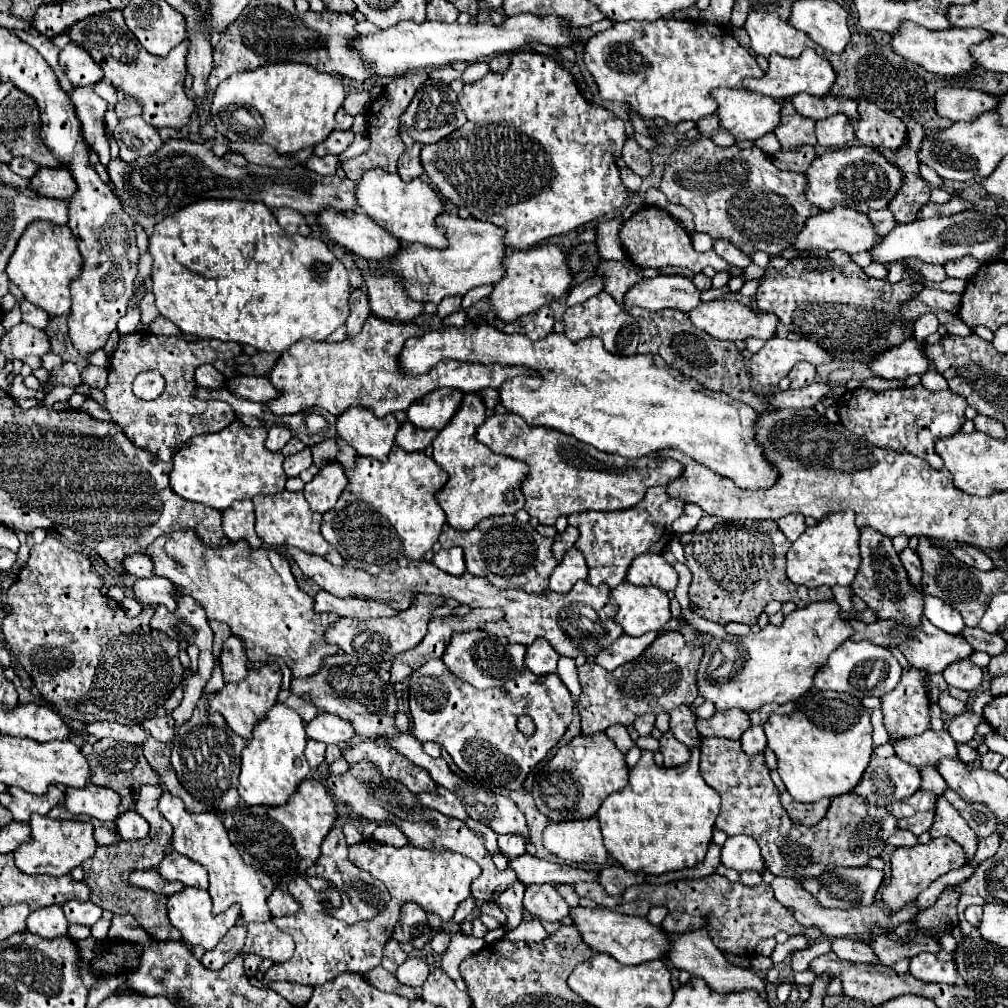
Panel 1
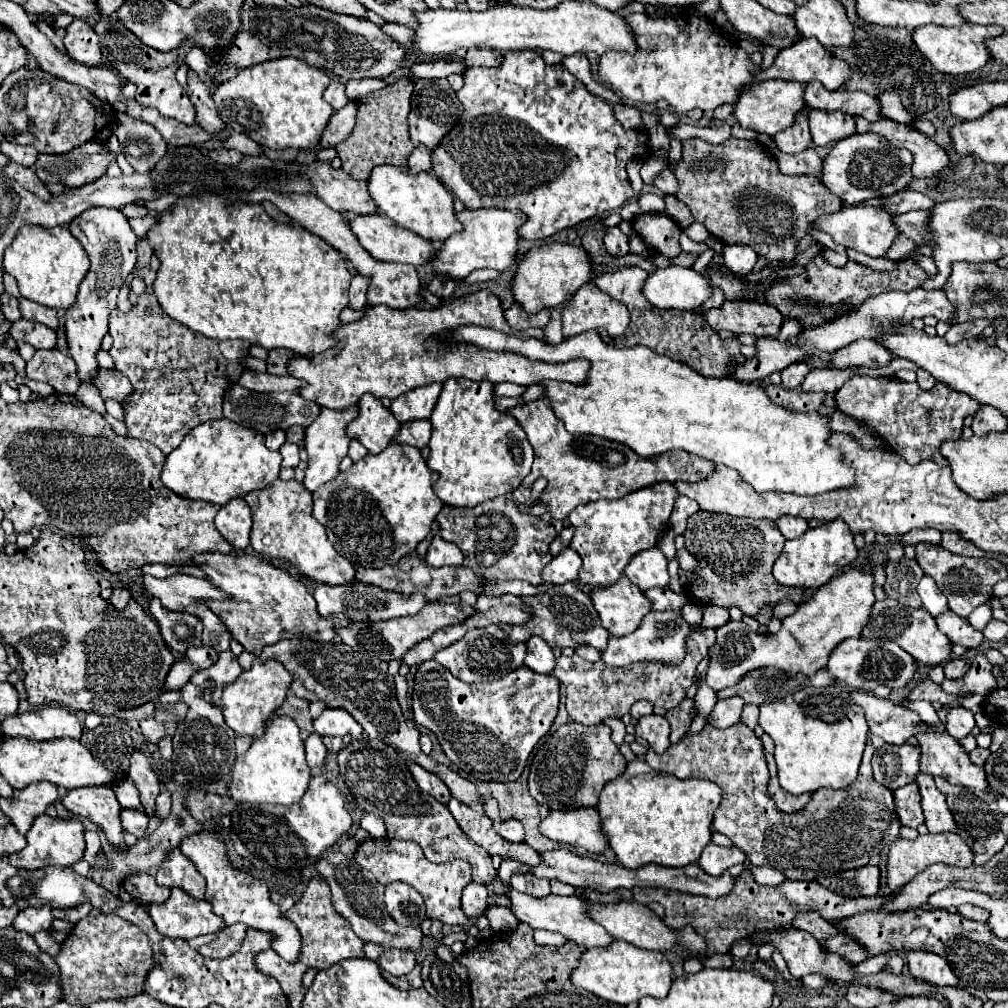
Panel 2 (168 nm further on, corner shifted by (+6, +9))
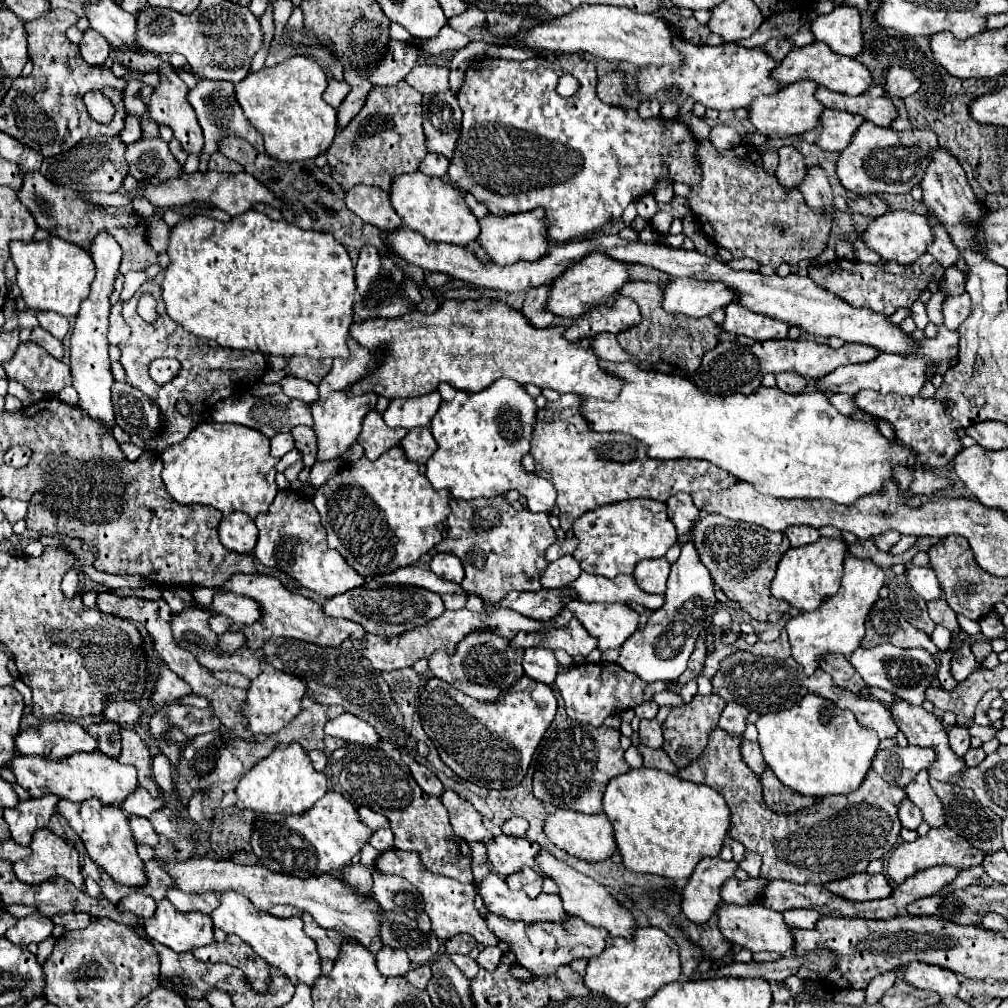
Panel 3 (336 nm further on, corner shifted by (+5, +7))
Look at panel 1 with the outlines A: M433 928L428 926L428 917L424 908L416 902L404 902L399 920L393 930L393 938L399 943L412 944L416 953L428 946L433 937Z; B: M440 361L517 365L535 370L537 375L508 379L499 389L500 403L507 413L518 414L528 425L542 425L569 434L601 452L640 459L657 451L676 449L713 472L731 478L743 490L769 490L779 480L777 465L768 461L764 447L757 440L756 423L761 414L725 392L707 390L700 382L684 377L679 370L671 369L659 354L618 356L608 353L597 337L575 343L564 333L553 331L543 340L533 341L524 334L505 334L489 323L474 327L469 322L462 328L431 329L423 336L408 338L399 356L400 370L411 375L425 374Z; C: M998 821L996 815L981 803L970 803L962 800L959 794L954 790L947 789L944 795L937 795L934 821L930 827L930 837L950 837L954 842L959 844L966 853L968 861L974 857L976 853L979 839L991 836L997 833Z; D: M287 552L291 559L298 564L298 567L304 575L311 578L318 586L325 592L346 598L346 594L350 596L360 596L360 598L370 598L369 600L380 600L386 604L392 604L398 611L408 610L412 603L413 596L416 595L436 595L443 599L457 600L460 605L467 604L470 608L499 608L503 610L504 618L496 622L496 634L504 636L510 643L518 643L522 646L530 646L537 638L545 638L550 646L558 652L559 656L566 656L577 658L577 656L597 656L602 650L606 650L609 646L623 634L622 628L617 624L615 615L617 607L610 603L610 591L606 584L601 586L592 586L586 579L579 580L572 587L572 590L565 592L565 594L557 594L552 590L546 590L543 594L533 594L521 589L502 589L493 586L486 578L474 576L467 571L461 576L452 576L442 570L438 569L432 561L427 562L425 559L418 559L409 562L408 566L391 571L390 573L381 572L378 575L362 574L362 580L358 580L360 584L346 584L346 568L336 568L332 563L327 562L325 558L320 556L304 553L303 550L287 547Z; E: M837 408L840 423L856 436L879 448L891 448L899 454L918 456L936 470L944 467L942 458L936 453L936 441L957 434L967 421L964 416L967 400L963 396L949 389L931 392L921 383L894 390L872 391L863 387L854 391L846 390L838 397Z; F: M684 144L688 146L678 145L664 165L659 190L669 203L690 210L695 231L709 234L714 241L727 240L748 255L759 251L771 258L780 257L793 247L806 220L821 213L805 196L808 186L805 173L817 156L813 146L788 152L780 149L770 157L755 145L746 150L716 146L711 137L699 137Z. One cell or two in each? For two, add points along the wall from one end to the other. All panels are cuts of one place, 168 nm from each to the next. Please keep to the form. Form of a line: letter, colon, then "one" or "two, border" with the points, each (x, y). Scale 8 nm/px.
A: one
B: one
C: two, border (944, 795), (945, 799), (959, 813), (978, 839)
D: one
E: one
F: two, border (771, 156), (771, 160), (780, 169), (804, 173)

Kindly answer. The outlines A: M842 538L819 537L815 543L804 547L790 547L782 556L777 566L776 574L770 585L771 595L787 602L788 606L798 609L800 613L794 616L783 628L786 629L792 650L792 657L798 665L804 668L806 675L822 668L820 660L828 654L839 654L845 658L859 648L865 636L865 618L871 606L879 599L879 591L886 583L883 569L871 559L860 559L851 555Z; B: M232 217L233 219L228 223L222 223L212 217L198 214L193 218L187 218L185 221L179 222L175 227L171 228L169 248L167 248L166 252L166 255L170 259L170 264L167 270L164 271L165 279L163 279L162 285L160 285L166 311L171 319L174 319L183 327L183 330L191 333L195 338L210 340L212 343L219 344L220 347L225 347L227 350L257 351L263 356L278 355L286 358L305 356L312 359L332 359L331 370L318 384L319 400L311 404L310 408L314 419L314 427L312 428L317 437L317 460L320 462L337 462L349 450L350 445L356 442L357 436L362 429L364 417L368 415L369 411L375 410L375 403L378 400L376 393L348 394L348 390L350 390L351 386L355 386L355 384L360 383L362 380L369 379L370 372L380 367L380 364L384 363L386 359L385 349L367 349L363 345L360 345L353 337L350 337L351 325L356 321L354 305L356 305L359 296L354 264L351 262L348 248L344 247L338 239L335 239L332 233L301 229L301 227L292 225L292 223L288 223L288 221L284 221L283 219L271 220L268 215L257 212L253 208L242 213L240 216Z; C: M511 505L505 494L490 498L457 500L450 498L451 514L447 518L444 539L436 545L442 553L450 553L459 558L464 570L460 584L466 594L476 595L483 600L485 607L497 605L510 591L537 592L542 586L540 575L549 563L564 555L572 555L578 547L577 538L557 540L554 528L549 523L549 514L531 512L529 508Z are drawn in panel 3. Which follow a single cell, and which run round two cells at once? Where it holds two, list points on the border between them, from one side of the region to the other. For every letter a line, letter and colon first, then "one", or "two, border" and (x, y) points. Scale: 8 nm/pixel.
A: two, border (848, 550), (844, 555), (843, 572), (836, 592), (817, 609), (800, 612)
B: two, border (349, 337), (346, 339), (349, 350), (347, 357), (337, 357), (332, 360)
C: two, border (558, 540), (544, 552), (544, 557), (549, 562)

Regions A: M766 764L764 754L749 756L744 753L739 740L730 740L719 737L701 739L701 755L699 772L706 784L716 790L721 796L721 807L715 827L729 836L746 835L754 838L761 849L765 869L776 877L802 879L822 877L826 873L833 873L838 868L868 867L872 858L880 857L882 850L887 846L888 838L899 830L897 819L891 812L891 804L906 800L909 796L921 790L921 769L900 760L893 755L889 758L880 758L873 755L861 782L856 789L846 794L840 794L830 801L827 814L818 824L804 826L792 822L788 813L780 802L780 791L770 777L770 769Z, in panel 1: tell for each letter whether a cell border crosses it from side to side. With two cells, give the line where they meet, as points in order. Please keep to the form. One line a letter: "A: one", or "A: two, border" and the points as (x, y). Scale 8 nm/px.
A: two, border (851, 792), (863, 796), (875, 805), (889, 808)

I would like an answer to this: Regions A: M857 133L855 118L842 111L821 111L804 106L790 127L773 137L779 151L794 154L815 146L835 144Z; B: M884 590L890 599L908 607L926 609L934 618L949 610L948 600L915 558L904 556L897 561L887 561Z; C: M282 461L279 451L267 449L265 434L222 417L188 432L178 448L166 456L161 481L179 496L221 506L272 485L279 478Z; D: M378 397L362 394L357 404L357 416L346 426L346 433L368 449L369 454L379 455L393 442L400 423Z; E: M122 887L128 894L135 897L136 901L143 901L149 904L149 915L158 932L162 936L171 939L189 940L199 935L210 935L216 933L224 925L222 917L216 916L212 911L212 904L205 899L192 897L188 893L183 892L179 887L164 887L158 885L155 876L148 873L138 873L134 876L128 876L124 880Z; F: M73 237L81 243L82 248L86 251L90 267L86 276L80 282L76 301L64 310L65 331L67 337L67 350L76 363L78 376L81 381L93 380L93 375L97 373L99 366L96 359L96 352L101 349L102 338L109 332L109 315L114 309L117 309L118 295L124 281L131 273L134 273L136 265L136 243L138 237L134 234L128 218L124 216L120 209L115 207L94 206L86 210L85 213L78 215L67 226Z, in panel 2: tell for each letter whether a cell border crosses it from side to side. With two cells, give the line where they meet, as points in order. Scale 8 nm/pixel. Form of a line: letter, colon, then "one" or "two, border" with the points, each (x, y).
A: two, border (811, 109), (807, 118), (812, 146)
B: two, border (924, 573), (916, 588), (923, 607)
C: one
D: one
E: two, border (171, 888), (169, 896), (165, 900), (149, 904)
F: one

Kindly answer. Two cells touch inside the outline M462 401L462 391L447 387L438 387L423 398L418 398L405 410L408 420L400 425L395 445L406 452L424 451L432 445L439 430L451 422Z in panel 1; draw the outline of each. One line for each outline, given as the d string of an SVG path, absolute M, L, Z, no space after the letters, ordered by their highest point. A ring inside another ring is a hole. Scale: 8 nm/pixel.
M438 387L410 404L405 410L407 422L424 430L442 430L461 408L462 401L462 391Z
M411 422L400 425L395 437L395 445L401 446L406 452L424 451L432 445L432 441L438 436L438 430L424 430L413 426Z

